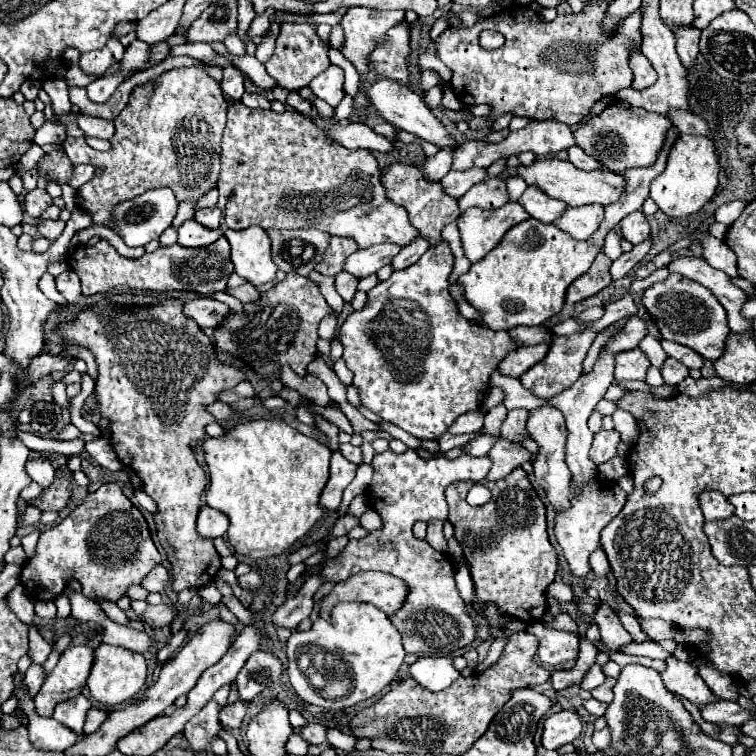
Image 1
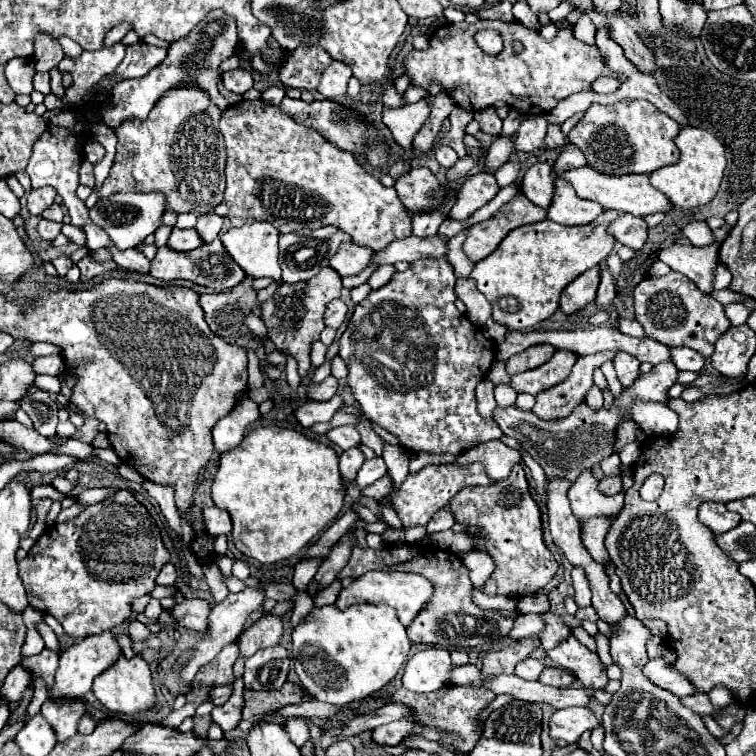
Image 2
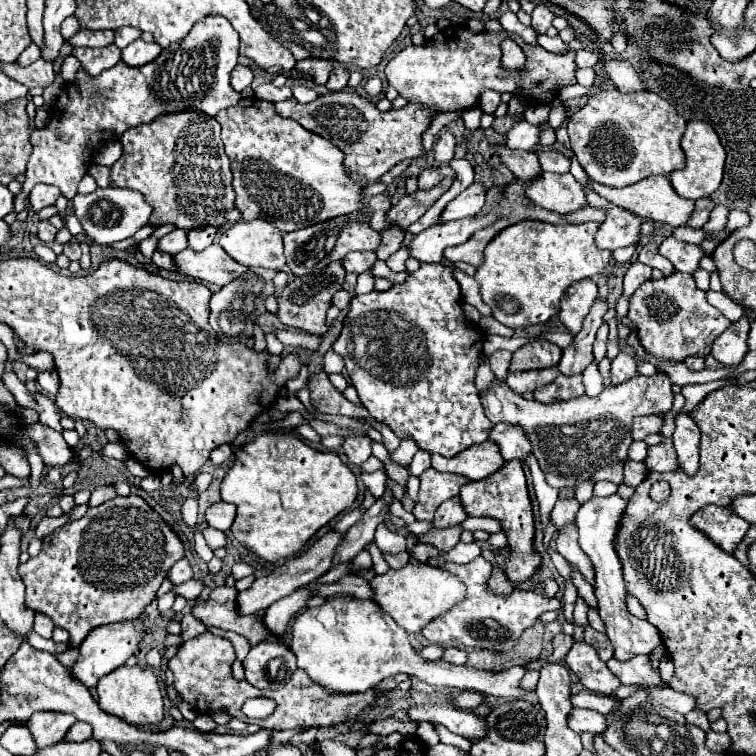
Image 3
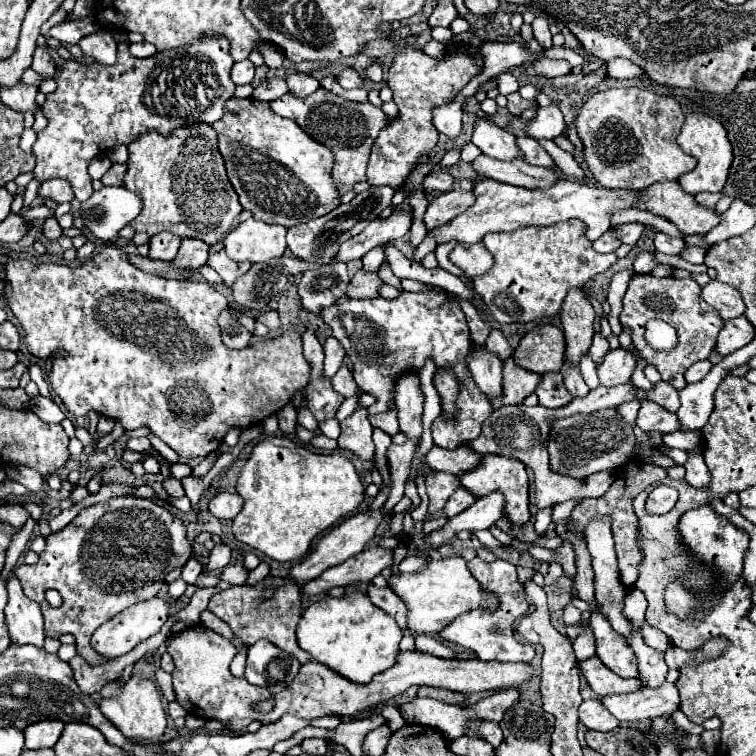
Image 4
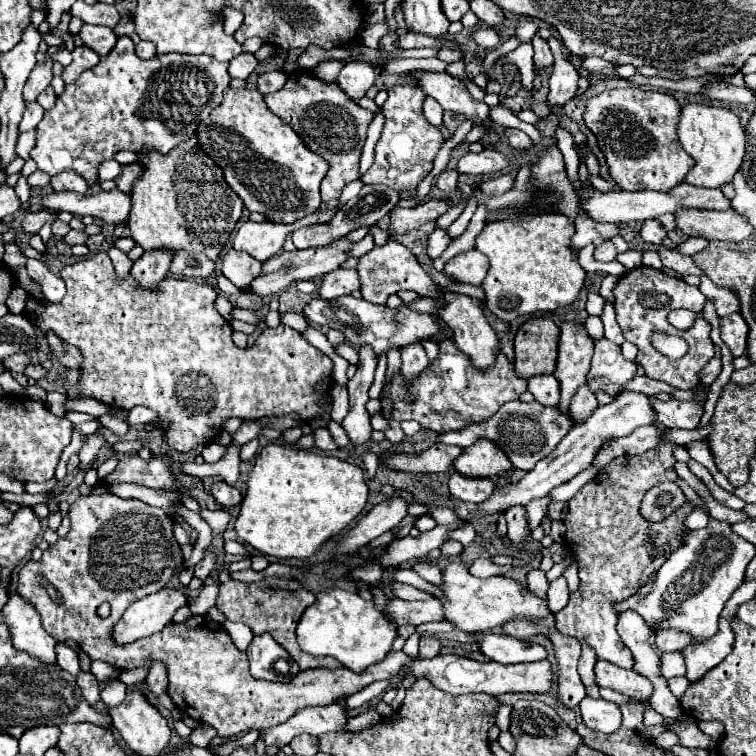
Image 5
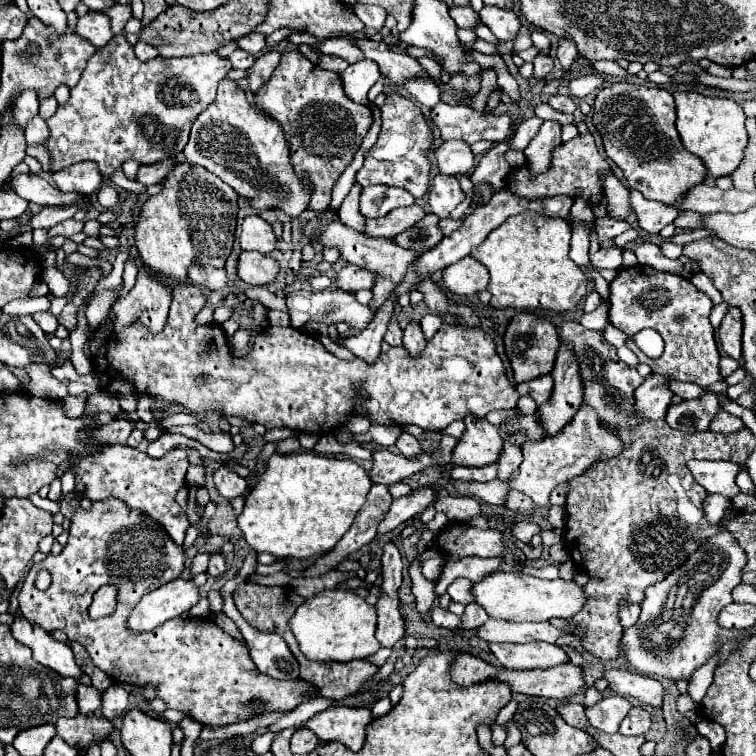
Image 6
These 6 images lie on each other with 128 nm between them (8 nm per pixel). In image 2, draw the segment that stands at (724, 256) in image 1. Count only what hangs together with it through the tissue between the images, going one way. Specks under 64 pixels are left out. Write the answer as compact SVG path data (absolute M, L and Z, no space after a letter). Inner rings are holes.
M690 222L684 228L684 236L694 244L694 246L712 246L718 244L712 230L708 228L706 222Z

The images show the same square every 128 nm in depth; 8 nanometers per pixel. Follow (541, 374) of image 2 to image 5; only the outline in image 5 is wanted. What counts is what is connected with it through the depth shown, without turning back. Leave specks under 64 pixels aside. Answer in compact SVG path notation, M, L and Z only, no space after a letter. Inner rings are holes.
M442 340L436 362L418 376L410 390L406 390L400 374L394 376L386 390L394 402L392 416L396 420L416 420L422 428L442 434L462 430L470 424L480 424L480 420L488 420L488 416L494 416L502 404L518 400L526 392L526 386L528 380L516 376L512 364L504 354L498 354L494 368L478 372L472 368L470 358L460 352L452 340Z

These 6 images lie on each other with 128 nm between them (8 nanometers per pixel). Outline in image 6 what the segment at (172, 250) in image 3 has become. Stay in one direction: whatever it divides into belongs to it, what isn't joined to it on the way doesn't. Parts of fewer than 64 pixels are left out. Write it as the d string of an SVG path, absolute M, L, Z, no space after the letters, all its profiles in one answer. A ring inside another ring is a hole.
M140 268L134 288L122 298L118 298L112 306L110 320L114 322L116 332L120 332L128 324L140 322L156 334L166 324L170 300L172 288L162 282L160 276L152 276L148 268Z

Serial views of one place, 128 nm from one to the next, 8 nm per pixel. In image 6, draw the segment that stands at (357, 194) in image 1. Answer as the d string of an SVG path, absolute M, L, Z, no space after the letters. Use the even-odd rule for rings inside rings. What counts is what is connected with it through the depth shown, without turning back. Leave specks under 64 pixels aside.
M228 78L220 82L216 100L196 118L182 154L232 186L252 208L278 208L290 218L300 216L308 208L312 184L306 184L306 176L294 172L280 122L252 108L244 90Z

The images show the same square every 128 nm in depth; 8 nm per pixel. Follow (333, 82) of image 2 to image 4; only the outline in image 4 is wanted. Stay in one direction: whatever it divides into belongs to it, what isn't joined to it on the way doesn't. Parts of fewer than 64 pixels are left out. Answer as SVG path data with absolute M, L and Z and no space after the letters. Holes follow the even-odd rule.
M344 68L342 72L336 74L336 82L342 86L342 88L362 88L364 82L360 78L360 74L352 68Z

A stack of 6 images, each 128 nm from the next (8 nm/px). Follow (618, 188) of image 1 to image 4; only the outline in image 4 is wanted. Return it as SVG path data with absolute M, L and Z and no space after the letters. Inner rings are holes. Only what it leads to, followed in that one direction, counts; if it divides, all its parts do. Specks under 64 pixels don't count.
M674 180L652 184L646 190L640 190L638 196L638 210L646 210L650 214L670 220L674 226L678 226L678 230L682 230L688 236L706 234L720 222L720 216L716 216L714 210L698 206L694 196L686 194Z

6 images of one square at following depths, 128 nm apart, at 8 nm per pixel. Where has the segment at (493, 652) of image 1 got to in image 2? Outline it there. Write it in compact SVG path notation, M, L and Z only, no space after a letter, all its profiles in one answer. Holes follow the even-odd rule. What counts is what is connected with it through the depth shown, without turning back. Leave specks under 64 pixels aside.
M520 614L520 616L514 618L514 626L512 626L508 638L520 640L522 636L540 634L542 628L544 628L544 622L542 622L540 614Z

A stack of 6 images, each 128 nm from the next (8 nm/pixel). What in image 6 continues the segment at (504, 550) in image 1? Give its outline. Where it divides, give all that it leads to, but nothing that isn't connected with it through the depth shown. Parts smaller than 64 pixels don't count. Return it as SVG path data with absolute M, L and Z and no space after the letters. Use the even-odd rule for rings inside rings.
M466 416L464 422L466 432L452 452L452 462L470 468L498 462L504 444L498 428L476 416Z

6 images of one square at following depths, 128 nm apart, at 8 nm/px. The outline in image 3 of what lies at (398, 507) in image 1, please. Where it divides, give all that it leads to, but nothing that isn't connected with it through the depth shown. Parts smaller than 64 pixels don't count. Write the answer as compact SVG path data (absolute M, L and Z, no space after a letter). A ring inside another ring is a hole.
M428 468L426 472L420 474L420 490L418 490L418 498L416 498L412 514L417 521L432 521L436 508L442 502L458 496L460 488L468 482L472 480L468 480L466 476ZM482 556L474 558L468 564L454 564L454 562L444 562L440 568L452 572L452 576L460 578L466 584L466 598L460 604L454 604L444 616L436 616L430 624L424 626L422 636L434 644L440 646L466 646L466 648L490 648L496 652L510 652L512 646L516 644L518 636L534 624L534 620L544 612L544 610L558 610L560 602L556 598L546 598L536 592L526 592L520 588L514 588L514 592L508 598L494 596L486 590L486 580L490 578L492 566L486 562Z

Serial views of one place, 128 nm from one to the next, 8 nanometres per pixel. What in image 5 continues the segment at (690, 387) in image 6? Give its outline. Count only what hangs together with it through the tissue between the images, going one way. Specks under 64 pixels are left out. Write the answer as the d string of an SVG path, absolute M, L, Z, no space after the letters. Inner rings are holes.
M636 376L634 380L630 380L620 392L626 392L626 390L632 390L632 392L640 392L640 394L646 394L646 396L654 396L656 392L666 392L666 394L672 394L674 388L664 384L664 382L658 382L658 380L652 380L648 376Z

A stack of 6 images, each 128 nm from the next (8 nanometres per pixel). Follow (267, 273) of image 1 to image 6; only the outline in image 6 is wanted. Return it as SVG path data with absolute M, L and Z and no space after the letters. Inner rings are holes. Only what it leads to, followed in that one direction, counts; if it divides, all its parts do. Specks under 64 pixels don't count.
M256 214L244 218L240 234L242 250L256 250L260 254L270 254L276 248L276 240L278 238L266 220L262 220Z

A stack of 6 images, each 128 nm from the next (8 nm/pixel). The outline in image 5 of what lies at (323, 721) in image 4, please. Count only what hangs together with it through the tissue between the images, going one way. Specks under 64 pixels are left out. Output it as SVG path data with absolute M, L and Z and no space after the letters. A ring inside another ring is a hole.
M389 680L373 682L360 692L348 697L345 701L344 709L348 712L350 709L361 707L364 703L370 702L373 698L383 693L389 684Z

